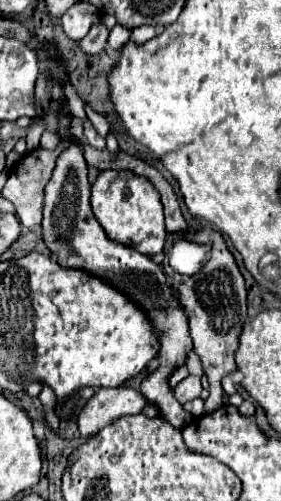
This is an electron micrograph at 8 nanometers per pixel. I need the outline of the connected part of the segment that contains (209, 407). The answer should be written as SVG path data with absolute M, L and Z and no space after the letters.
M215 232L211 260L207 262L203 272L199 272L199 276L181 276L175 270L171 270L167 260L169 260L169 256L165 254L163 270L169 276L171 286L177 292L179 302L189 318L189 334L193 340L193 350L199 354L203 370L205 370L209 384L211 384L211 394L203 406L203 414L209 414L223 404L221 402L221 396L223 396L221 378L235 370L235 356L233 354L239 346L239 334L241 334L241 328L247 320L245 280L243 280L231 252L225 246L223 236L219 232Z

